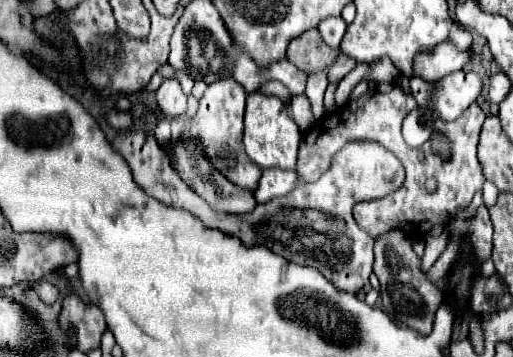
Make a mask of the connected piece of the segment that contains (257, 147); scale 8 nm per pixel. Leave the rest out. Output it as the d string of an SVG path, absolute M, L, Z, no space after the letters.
M251 93L247 95L244 114L243 145L247 157L259 169L279 167L279 169L291 169L291 171L295 171L299 141L301 141L299 127L295 125L293 117L287 113L285 105L277 97L263 95L263 93Z

